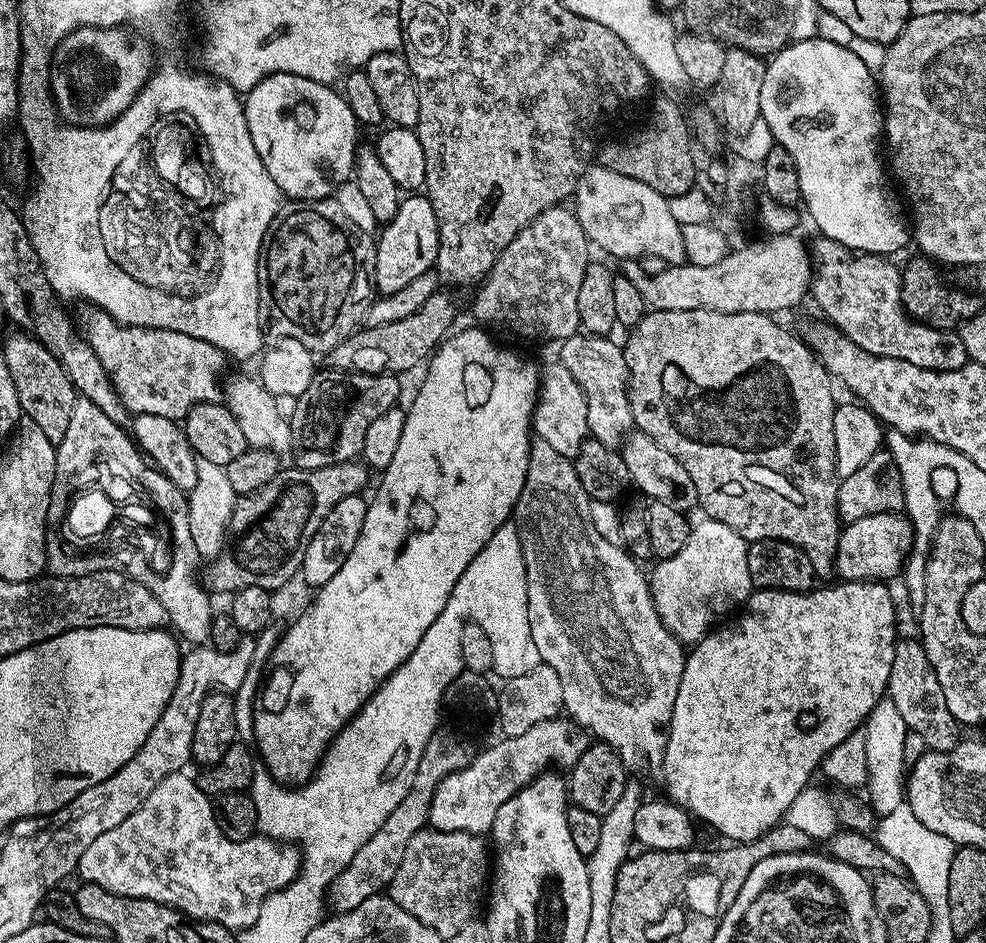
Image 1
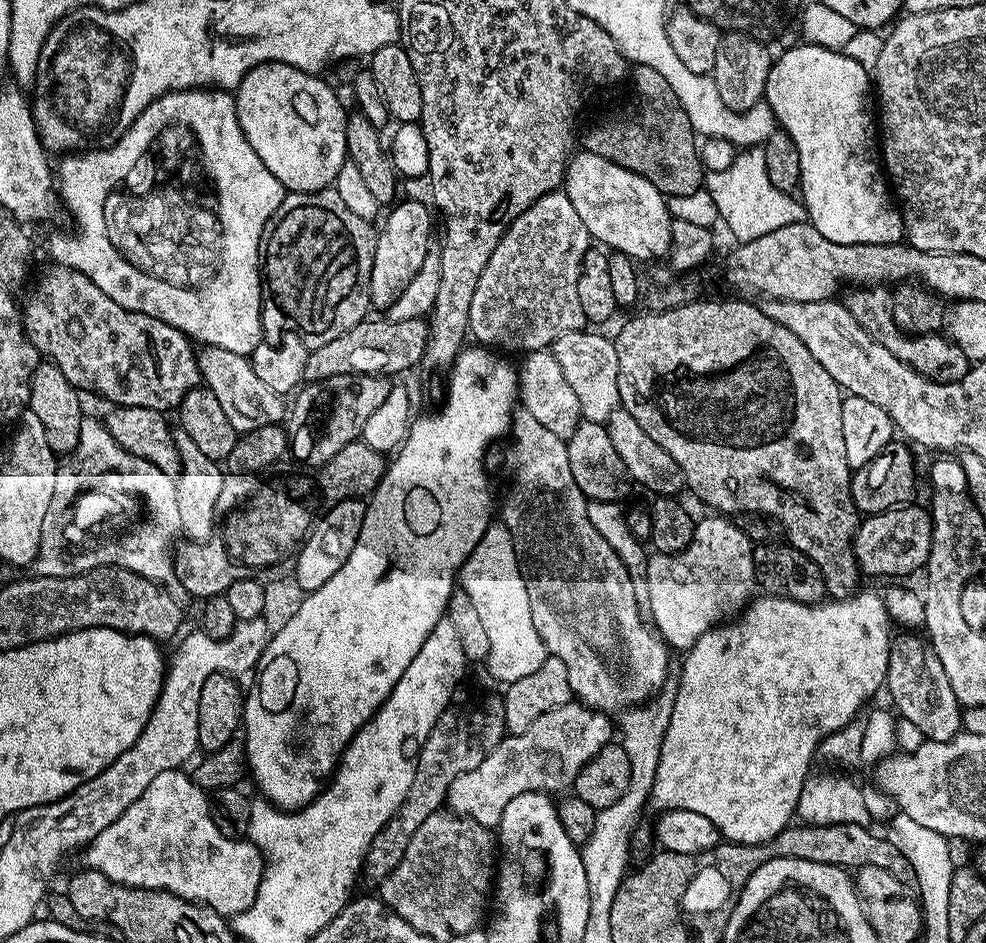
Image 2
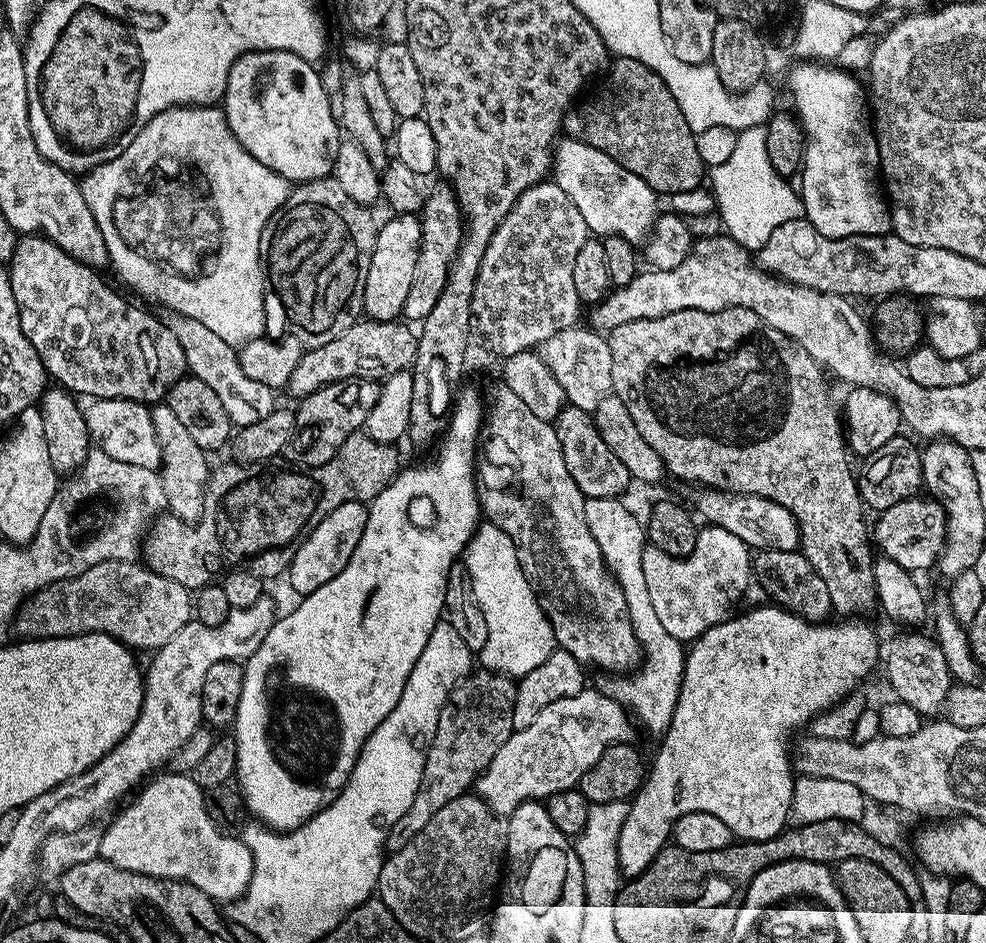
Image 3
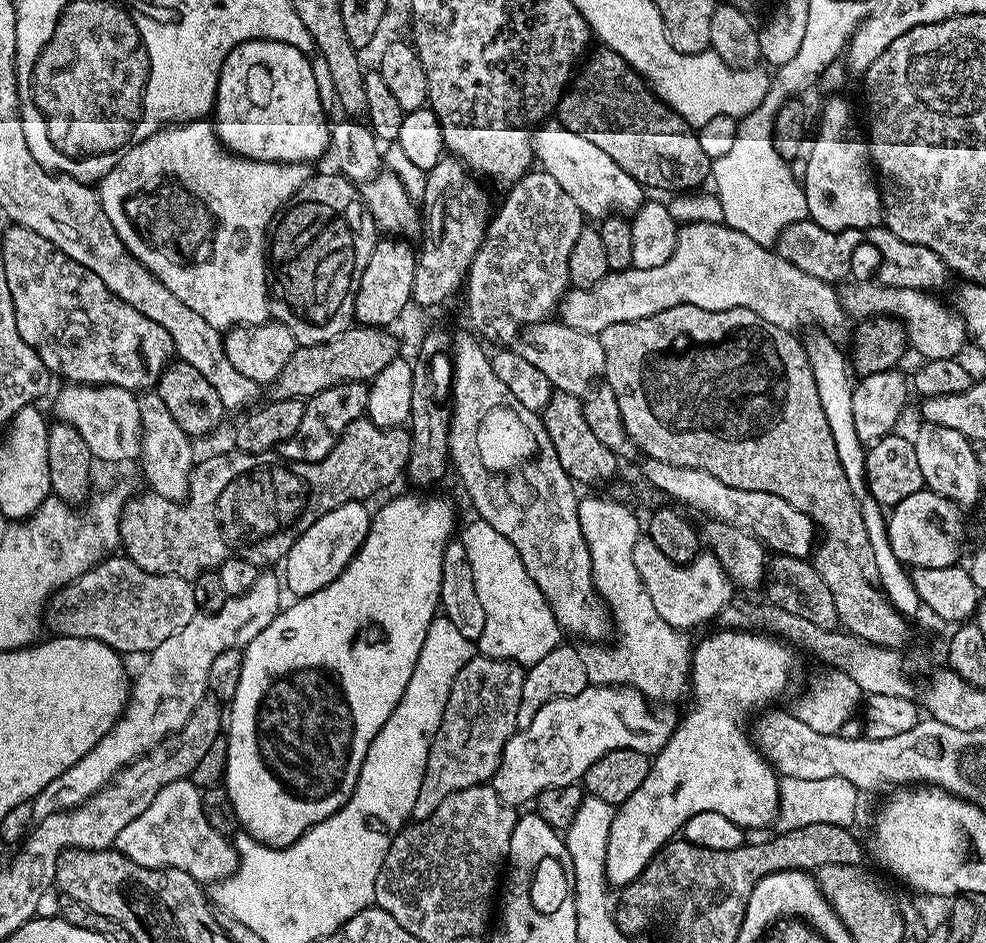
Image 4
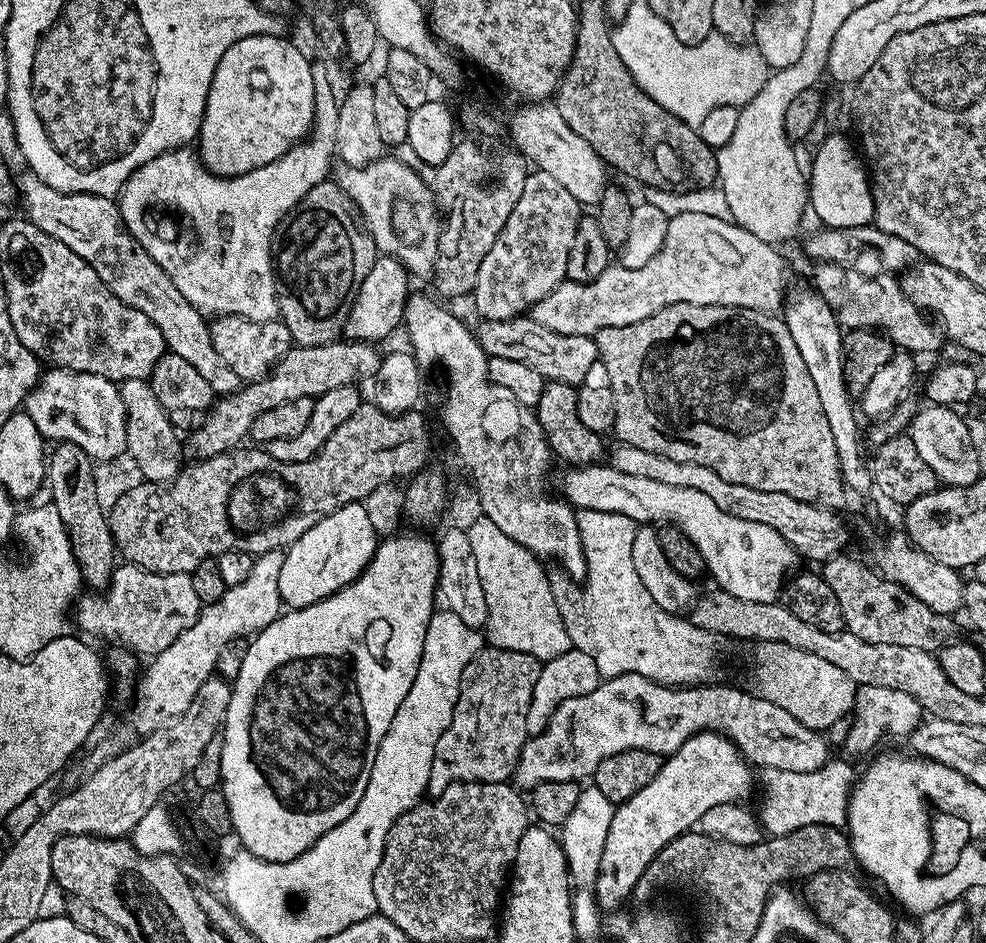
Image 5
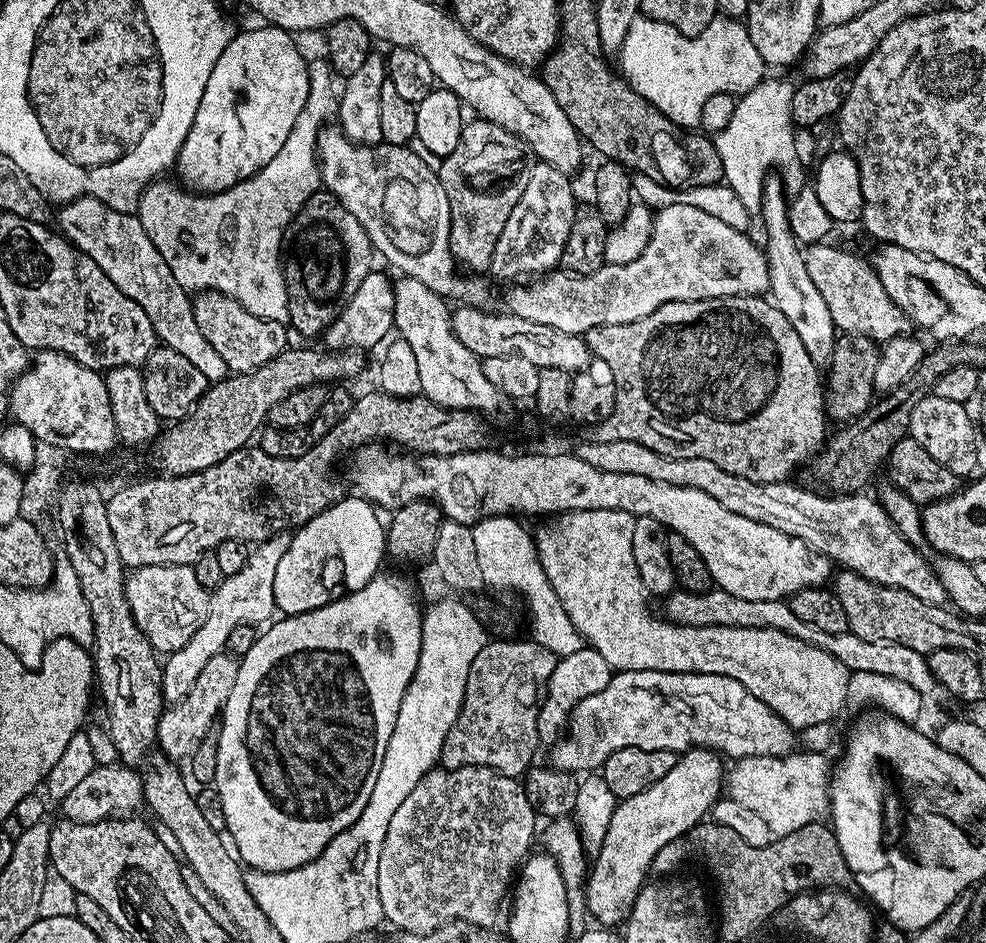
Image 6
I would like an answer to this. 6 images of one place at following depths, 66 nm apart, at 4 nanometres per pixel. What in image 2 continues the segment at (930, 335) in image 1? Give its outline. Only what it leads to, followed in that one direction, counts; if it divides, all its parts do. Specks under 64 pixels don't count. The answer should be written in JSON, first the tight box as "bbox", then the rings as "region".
{"bbox":[843,286,970,384],"region":[[[856,286],[849,292],[852,293],[848,297],[843,297],[844,307],[856,319],[858,326],[868,332],[879,344],[886,346],[886,350],[890,350],[894,358],[906,362],[906,366],[910,366],[913,371],[939,384],[958,382],[958,378],[967,374],[970,362],[966,354],[962,354],[962,350],[958,350],[958,346],[953,340],[948,339],[947,335],[909,336],[901,332],[900,327],[892,318],[892,309],[889,304],[890,292],[887,287]]]}

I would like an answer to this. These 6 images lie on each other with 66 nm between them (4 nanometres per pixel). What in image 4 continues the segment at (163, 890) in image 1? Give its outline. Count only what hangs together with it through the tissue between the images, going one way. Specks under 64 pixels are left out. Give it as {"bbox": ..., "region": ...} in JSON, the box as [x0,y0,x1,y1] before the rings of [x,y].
{"bbox":[114,779,240,886],"region":[[[191,779],[162,786],[162,790],[154,794],[154,802],[150,802],[150,806],[146,806],[146,810],[142,810],[142,814],[118,834],[114,848],[130,858],[130,862],[138,862],[138,866],[182,870],[204,886],[235,874],[240,861],[229,837],[218,834],[218,830],[206,822],[200,792],[192,785]]]}

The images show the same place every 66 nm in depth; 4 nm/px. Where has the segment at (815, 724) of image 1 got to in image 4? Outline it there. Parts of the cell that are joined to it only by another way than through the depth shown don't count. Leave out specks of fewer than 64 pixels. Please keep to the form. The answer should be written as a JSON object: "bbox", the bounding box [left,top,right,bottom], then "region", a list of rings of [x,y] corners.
{"bbox":[606,630,793,890],"region":[[[716,630],[713,636],[706,637],[701,644],[697,643],[695,647],[693,647],[692,670],[690,673],[690,696],[692,692],[692,705],[689,706],[688,713],[686,713],[685,716],[681,715],[679,717],[676,728],[672,731],[672,737],[666,742],[666,746],[663,750],[651,757],[652,765],[650,766],[650,774],[646,774],[642,786],[638,786],[638,790],[634,790],[634,794],[630,794],[630,798],[626,798],[626,802],[622,802],[616,808],[614,822],[610,826],[610,842],[606,842],[606,878],[613,889],[619,890],[626,887],[630,882],[634,882],[634,878],[638,878],[638,874],[642,874],[642,870],[646,870],[650,858],[654,858],[654,854],[660,851],[665,844],[669,843],[669,841],[683,829],[686,821],[690,818],[694,818],[694,814],[702,814],[706,810],[714,810],[718,814],[726,814],[726,818],[730,818],[730,822],[734,822],[739,828],[745,830],[764,828],[768,823],[771,825],[773,821],[775,821],[777,812],[780,810],[780,780],[778,779],[778,773],[776,769],[764,759],[764,755],[758,751],[756,745],[753,744],[749,729],[746,725],[749,723],[753,713],[757,710],[767,709],[769,705],[771,705],[768,704],[771,700],[778,699],[779,696],[787,690],[788,679],[792,676],[791,651],[793,652],[793,649],[789,647],[785,641],[771,634],[765,634],[760,630]]]}

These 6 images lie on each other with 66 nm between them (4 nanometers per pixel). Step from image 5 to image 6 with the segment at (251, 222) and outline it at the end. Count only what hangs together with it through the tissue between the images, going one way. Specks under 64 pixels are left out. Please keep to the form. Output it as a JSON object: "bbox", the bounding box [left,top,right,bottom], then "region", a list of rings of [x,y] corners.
{"bbox":[138,58,338,324],"region":[[[314,58],[308,60],[308,101],[302,106],[300,122],[294,130],[290,130],[286,157],[288,164],[273,162],[258,170],[249,180],[235,184],[224,192],[197,194],[185,190],[179,183],[171,184],[168,178],[160,178],[148,185],[140,196],[138,215],[142,222],[142,230],[150,234],[150,242],[158,246],[158,254],[166,258],[166,266],[170,266],[174,278],[178,278],[178,286],[188,293],[220,292],[223,296],[234,298],[250,314],[263,320],[276,320],[280,324],[288,324],[288,299],[286,298],[286,282],[282,267],[282,245],[284,233],[288,231],[288,223],[302,210],[302,206],[315,192],[321,191],[320,162],[316,159],[316,143],[318,134],[326,127],[328,115],[333,115],[338,104],[337,93],[332,93],[334,73],[327,59]]]}

